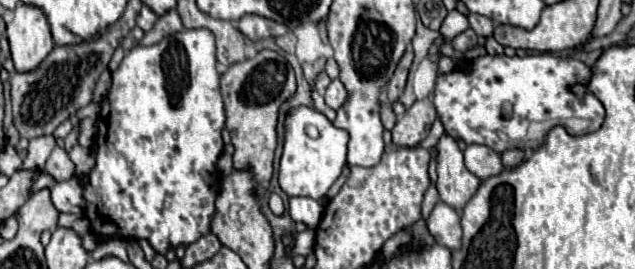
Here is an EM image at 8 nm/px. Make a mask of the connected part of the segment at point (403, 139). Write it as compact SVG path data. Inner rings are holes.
M430 99L414 101L410 109L406 109L404 117L398 119L392 129L392 139L400 147L414 147L422 139L428 137L432 123L436 121L436 109Z

